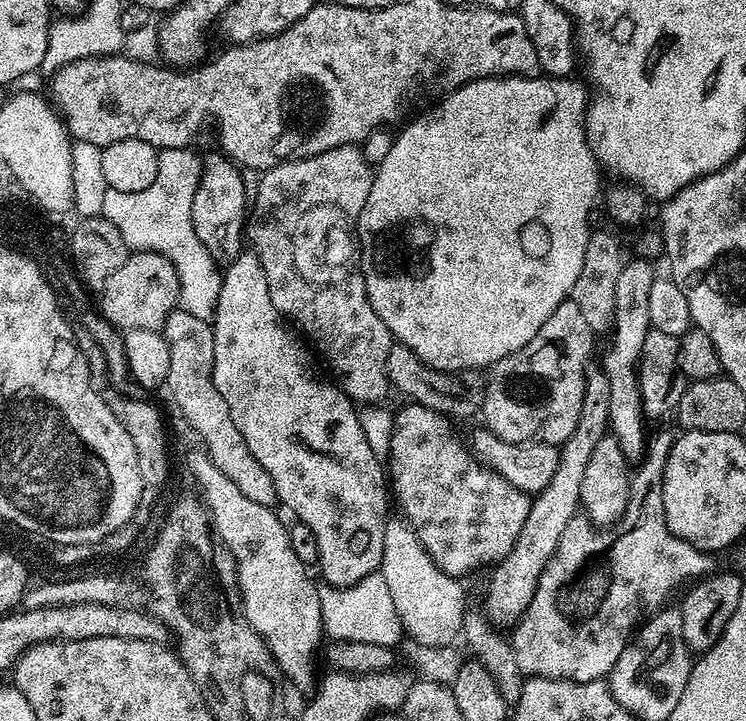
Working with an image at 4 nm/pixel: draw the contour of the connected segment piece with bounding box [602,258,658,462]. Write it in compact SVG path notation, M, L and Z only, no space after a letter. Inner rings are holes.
M641 258L629 259L622 266L622 274L618 274L618 282L614 286L614 318L610 332L612 345L602 363L604 374L610 382L608 427L628 462L636 462L643 457L650 439L649 433L644 433L646 417L636 370L642 346L646 343L646 334L653 327L650 322L650 286L654 286L658 272L652 268L655 268L653 261Z

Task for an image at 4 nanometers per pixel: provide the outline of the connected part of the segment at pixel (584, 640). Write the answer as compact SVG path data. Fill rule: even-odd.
M658 492L658 506L646 506L646 508L648 508L646 514L640 514L642 518L636 524L624 524L617 520L611 527L597 527L584 514L574 515L570 518L570 522L566 523L566 530L562 530L562 538L558 538L558 546L554 550L550 562L546 562L546 566L538 578L538 586L534 590L534 598L530 598L530 606L526 606L523 618L510 632L514 658L518 658L518 670L525 678L541 676L555 680L573 680L575 684L591 680L604 680L618 662L618 658L625 646L628 645L629 640L633 639L634 629L638 622L643 622L649 616L661 611L669 603L668 595L675 588L683 589L689 582L699 581L705 574L713 571L713 557L709 553L698 551L694 546L690 546L690 542L678 538L670 530L664 513L664 492Z

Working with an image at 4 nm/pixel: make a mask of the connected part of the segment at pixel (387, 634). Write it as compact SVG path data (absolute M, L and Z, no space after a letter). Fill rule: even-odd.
M380 574L362 578L357 584L351 584L348 588L321 587L320 605L325 633L329 637L332 636L333 641L374 642L378 646L395 649L400 635L402 638L398 610L394 608L393 599L390 598L386 579ZM384 620L392 620L392 628L384 628Z

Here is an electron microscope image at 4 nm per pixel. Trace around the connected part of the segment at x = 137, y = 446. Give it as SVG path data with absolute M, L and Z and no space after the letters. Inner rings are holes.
M82 326L77 327L75 333L76 345L84 351L84 357L88 363L92 385L106 402L106 406L110 406L114 418L118 418L118 422L122 422L122 426L126 426L126 434L130 434L130 442L134 442L134 450L138 454L138 470L142 474L142 486L144 487L140 495L139 511L141 513L148 512L156 500L156 495L163 490L164 483L168 480L168 440L164 437L164 420L160 417L159 410L151 404L151 399L126 398L111 387L106 366L106 354L102 354L102 346L98 346L98 342L94 342L90 330L86 330Z

